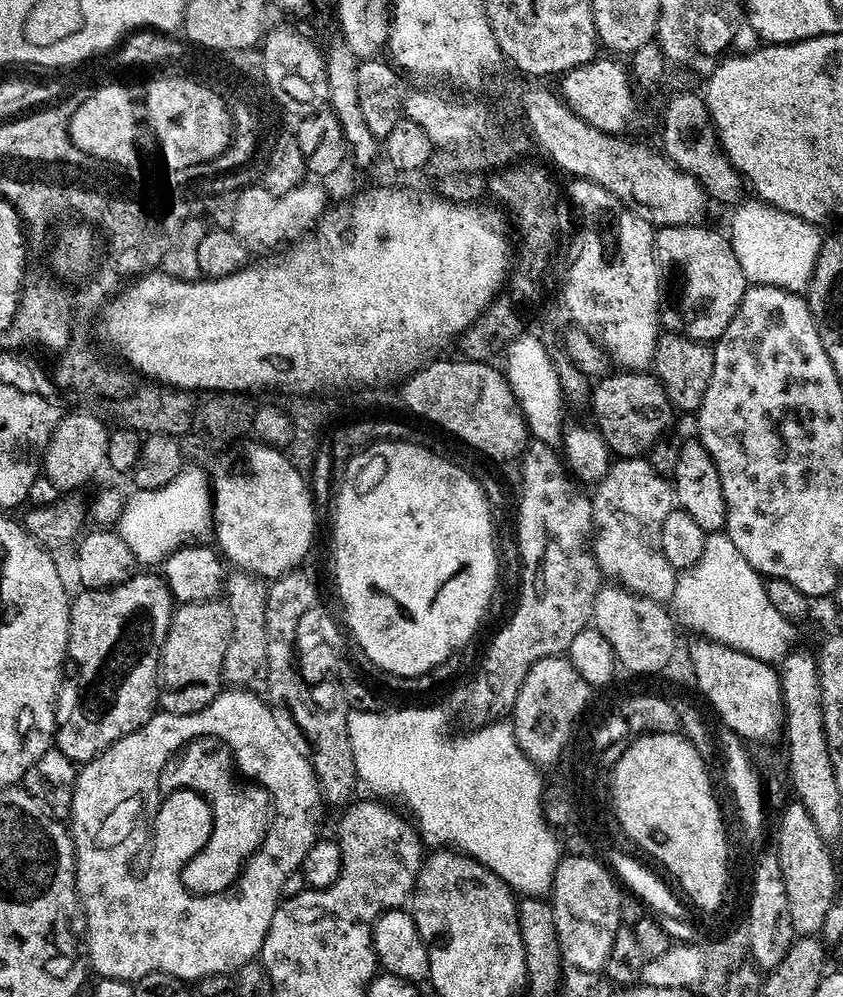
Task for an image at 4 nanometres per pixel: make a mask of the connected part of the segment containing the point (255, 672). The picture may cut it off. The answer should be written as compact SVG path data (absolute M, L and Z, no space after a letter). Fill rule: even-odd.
M232 570L227 573L223 595L232 618L232 637L226 646L222 676L229 685L245 692L263 693L268 688L268 655L266 654L266 598L268 584L251 572Z

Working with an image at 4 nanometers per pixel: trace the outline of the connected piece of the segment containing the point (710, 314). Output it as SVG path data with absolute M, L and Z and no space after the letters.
M708 226L661 228L656 233L656 265L660 275L660 327L691 340L715 342L730 326L744 292L750 285L738 266L731 239L720 232L711 232Z

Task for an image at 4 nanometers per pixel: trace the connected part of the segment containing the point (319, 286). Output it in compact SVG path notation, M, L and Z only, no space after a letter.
M370 188L366 192L357 191L343 202L329 207L311 232L291 241L283 250L273 251L257 259L260 260L257 264L256 261L249 262L245 268L226 278L178 280L168 276L163 270L153 270L135 277L127 286L121 287L101 310L100 336L108 343L109 350L114 355L121 356L129 365L124 364L133 373L141 372L145 381L171 389L183 389L189 394L196 394L199 388L204 394L243 394L247 388L296 388L300 392L309 392L311 388L344 388L344 384L384 384L388 380L403 382L419 368L437 359L443 353L440 351L471 327L505 287L506 277L510 272L510 244L508 248L507 242L500 237L499 230L478 208L471 203L452 203L432 194L419 196L418 193L407 192L404 188Z

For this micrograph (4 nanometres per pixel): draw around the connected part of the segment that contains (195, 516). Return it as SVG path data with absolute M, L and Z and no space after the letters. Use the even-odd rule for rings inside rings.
M188 466L170 482L166 482L166 486L162 486L158 490L150 490L149 492L136 490L133 493L132 497L129 495L125 499L124 509L121 510L118 521L118 531L126 542L126 546L130 546L137 565L159 565L170 553L199 541L196 540L199 536L209 535L212 527L212 489L209 473L205 469L203 472L200 468Z

